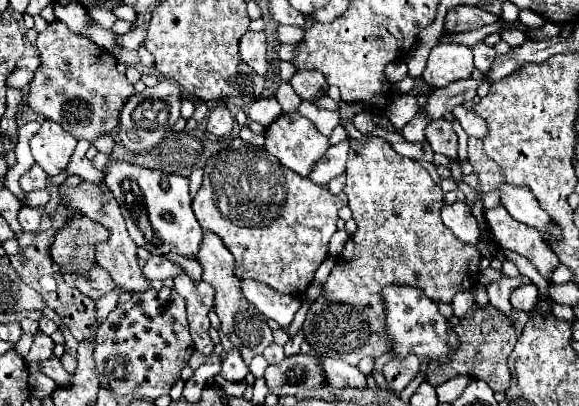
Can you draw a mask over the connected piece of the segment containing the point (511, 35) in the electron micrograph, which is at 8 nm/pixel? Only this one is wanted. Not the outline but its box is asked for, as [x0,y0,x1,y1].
[500,29,527,47]

